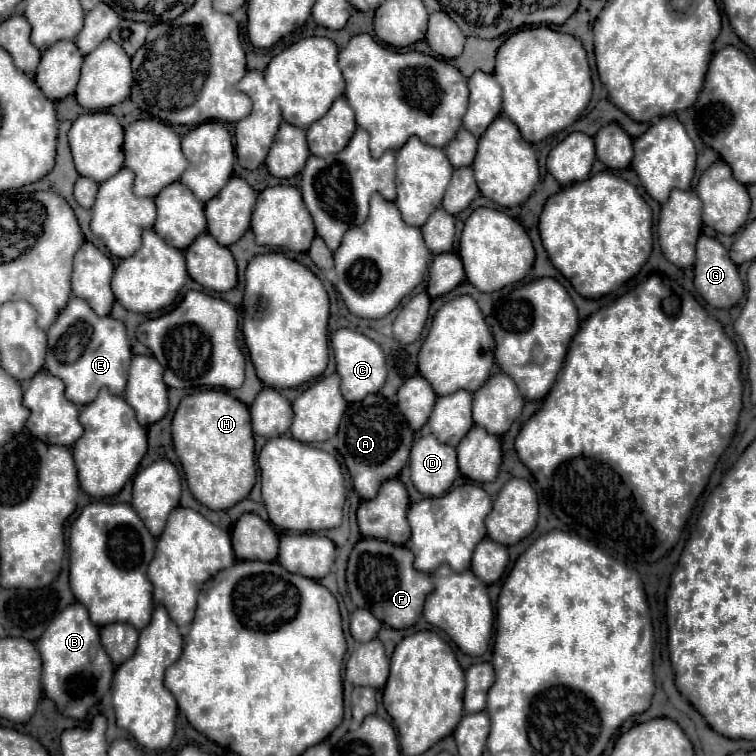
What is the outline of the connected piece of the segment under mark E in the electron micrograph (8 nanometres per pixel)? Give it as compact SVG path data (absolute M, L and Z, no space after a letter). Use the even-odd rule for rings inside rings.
M71 297L47 335L49 351L45 369L65 381L65 397L69 397L69 401L73 401L75 405L87 405L97 397L101 387L109 387L113 395L121 395L125 391L129 361L133 353L125 333L125 325L121 321L111 317L97 317L89 309L89 305L85 305L85 301Z

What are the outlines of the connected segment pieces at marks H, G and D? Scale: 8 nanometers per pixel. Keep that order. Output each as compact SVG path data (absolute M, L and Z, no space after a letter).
M217 389L191 393L179 403L171 429L187 485L199 503L219 511L237 505L251 493L257 469L251 415L245 403Z
M701 235L697 241L697 259L695 259L695 289L711 307L733 307L743 297L743 281L737 273L737 265L729 259L729 251L713 237Z
M423 435L413 445L409 467L415 489L423 495L439 497L449 491L459 473L457 451L451 445L439 443L433 435Z

